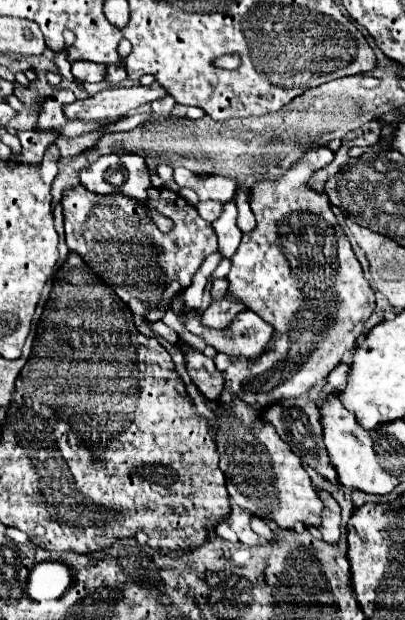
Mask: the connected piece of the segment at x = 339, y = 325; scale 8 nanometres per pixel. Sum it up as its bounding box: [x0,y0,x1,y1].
[211,149,375,527]

